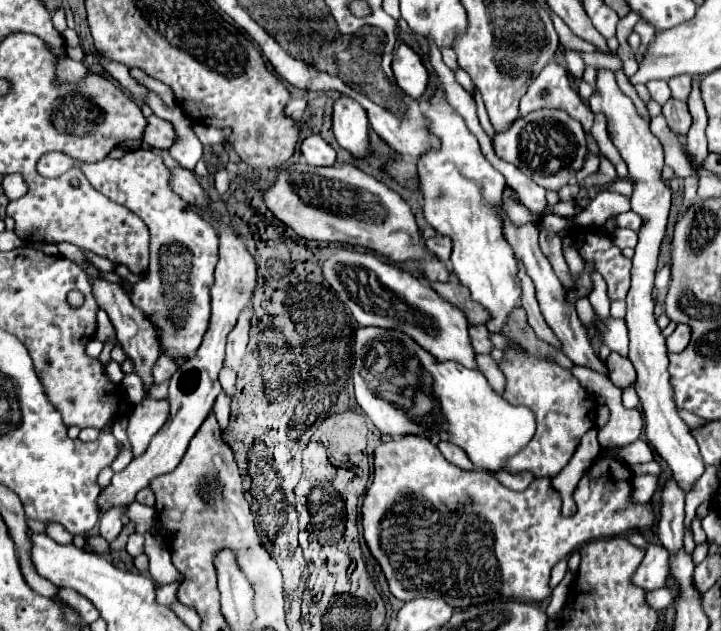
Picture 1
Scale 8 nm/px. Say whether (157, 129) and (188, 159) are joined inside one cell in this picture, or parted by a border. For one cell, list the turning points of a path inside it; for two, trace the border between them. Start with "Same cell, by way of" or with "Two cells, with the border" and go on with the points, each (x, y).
Two cells, with the border (153, 113), (156, 116), (159, 116), (161, 119), (167, 120), (174, 127), (175, 142), (174, 144), (172, 144), (172, 147), (168, 150)

